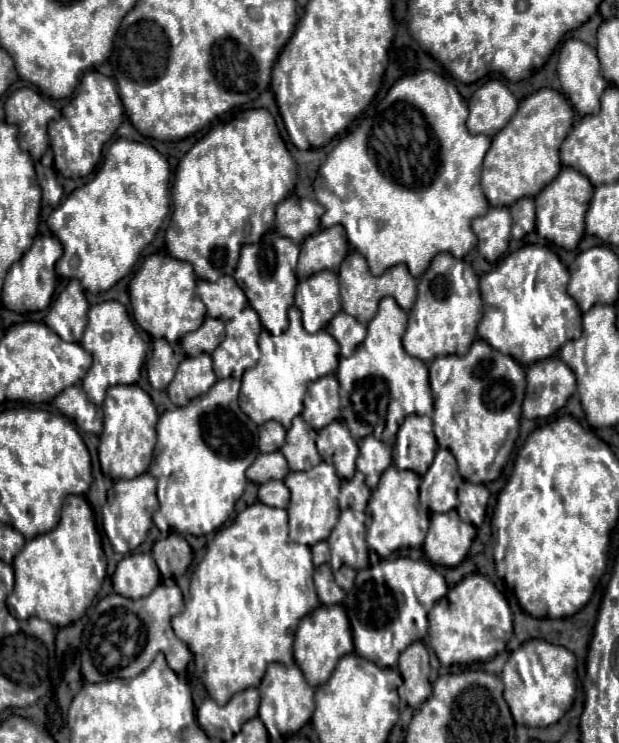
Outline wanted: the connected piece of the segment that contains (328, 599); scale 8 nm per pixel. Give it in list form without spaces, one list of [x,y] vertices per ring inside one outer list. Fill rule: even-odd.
[[[322,564],[314,572],[314,584],[318,590],[318,598],[322,604],[338,604],[344,598],[344,590],[336,584],[332,570],[328,564]]]

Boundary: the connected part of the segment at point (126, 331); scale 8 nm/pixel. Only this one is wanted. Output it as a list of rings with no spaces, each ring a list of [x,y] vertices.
[[[108,300],[108,302],[100,302],[92,306],[88,310],[88,326],[84,330],[84,338],[80,344],[84,350],[90,352],[92,366],[100,366],[100,370],[104,370],[104,380],[108,382],[108,388],[116,384],[138,382],[148,344],[136,332],[132,320],[128,318],[128,310],[124,308],[124,304],[116,300]]]

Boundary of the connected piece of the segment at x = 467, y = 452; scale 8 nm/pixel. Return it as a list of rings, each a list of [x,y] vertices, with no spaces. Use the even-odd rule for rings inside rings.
[[[476,340],[464,356],[440,356],[430,366],[430,386],[434,390],[434,434],[440,448],[454,454],[460,476],[474,484],[486,484],[500,476],[520,430],[520,402],[524,400],[524,370],[512,358],[494,350],[486,340]]]

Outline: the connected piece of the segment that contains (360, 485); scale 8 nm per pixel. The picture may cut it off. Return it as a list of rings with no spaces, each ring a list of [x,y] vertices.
[[[356,472],[352,480],[342,482],[340,506],[342,506],[342,508],[350,508],[350,510],[360,510],[360,512],[364,512],[370,496],[371,490],[364,484],[364,474]]]

